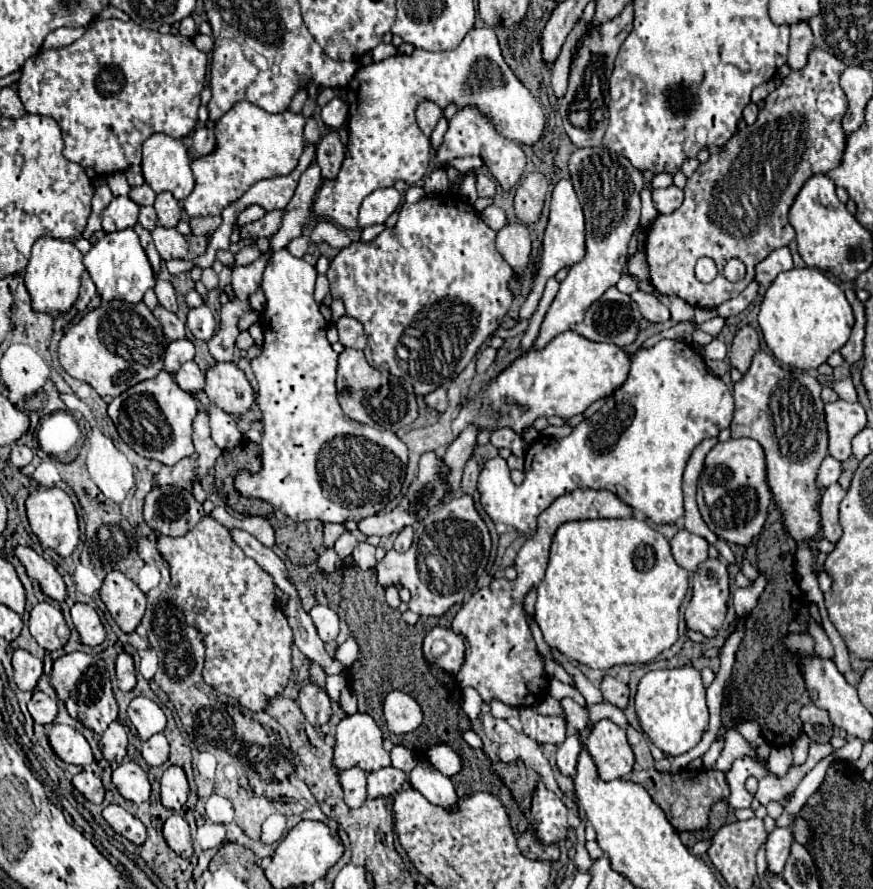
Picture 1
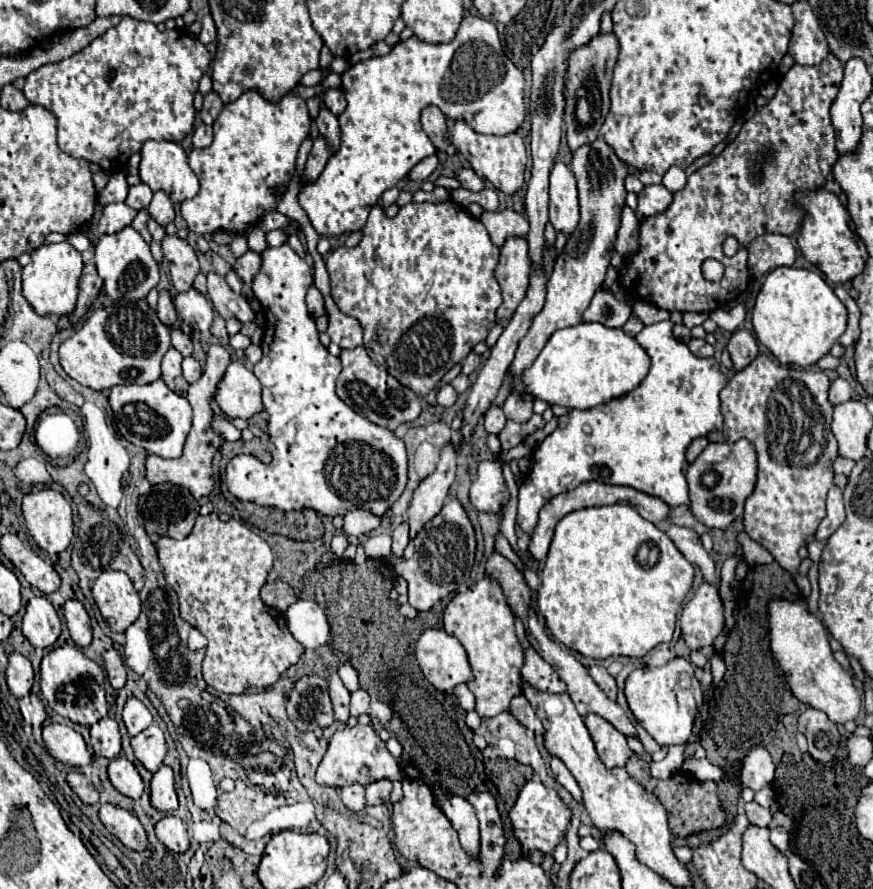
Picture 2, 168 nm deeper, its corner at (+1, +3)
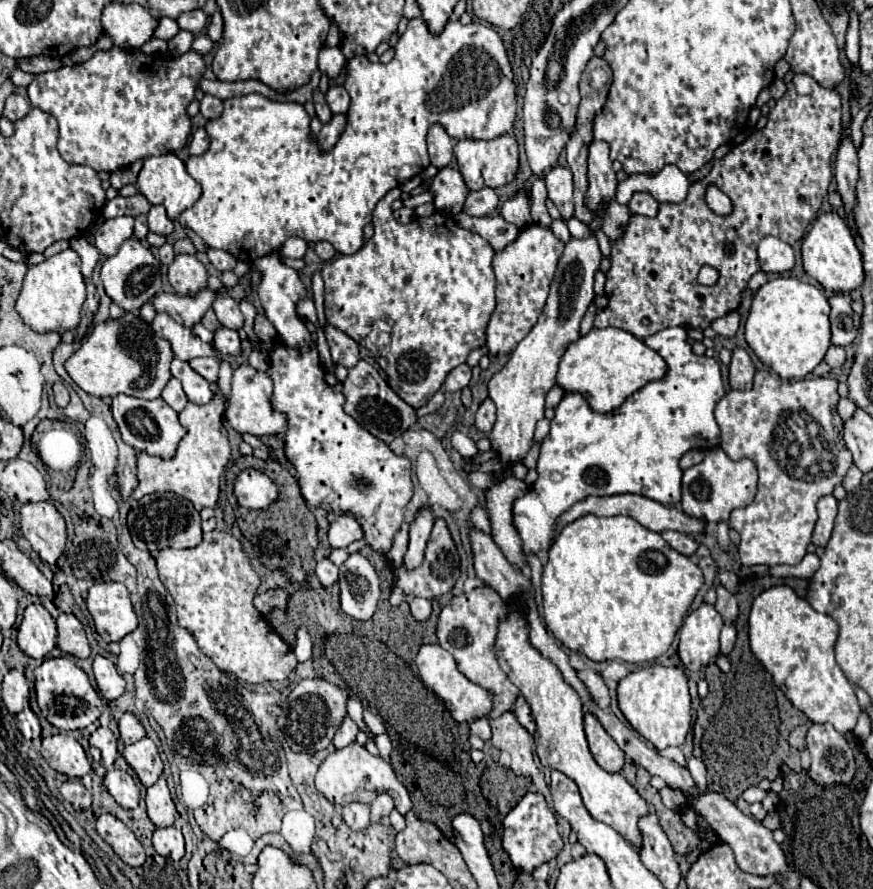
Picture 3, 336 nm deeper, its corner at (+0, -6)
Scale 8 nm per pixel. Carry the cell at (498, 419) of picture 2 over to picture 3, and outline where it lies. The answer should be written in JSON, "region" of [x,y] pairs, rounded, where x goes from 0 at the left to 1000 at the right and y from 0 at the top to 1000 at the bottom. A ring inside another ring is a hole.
{"region":[[[559,447],[550,460],[545,462],[545,480],[554,487],[559,487],[564,480],[566,480],[566,474],[568,474],[568,458],[564,453],[564,449]]]}

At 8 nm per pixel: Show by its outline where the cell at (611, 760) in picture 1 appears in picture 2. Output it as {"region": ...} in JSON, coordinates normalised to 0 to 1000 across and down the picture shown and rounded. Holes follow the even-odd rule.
{"region":[[[675,803],[670,805],[670,817],[675,819],[684,848],[695,864],[707,864],[718,859],[725,846],[718,839],[718,830],[702,814],[698,814],[693,808],[684,803]]]}

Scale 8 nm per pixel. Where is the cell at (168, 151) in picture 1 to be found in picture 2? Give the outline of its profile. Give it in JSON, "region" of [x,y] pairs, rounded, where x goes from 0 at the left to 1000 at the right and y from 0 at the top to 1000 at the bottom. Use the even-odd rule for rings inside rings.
{"region":[[[171,157],[162,166],[162,202],[175,214],[189,214],[198,227],[210,227],[228,216],[228,202],[214,182],[214,173],[207,162],[194,157]]]}

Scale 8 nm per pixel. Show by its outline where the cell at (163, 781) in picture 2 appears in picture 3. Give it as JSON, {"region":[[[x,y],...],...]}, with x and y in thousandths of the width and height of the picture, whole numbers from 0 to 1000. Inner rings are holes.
{"region":[[[183,874],[176,883],[167,888],[167,910],[170,919],[179,930],[195,930],[202,921],[202,908],[195,897],[190,876]]]}

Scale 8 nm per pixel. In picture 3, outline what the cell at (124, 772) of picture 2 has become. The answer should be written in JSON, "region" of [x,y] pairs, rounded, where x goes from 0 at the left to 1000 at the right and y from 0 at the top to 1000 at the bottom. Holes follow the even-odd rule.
{"region":[[[137,865],[124,867],[119,874],[119,883],[137,908],[153,910],[158,906],[160,890],[158,890],[153,876],[144,867],[137,867]]]}

